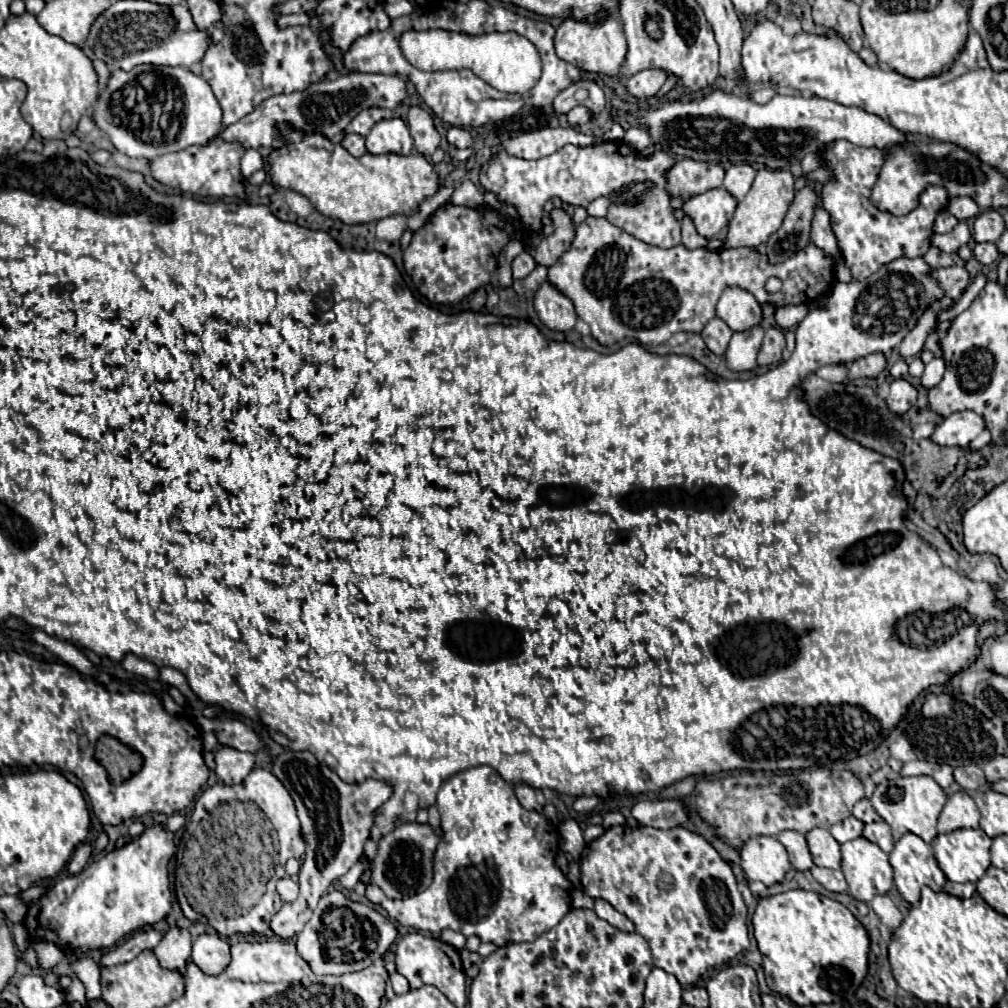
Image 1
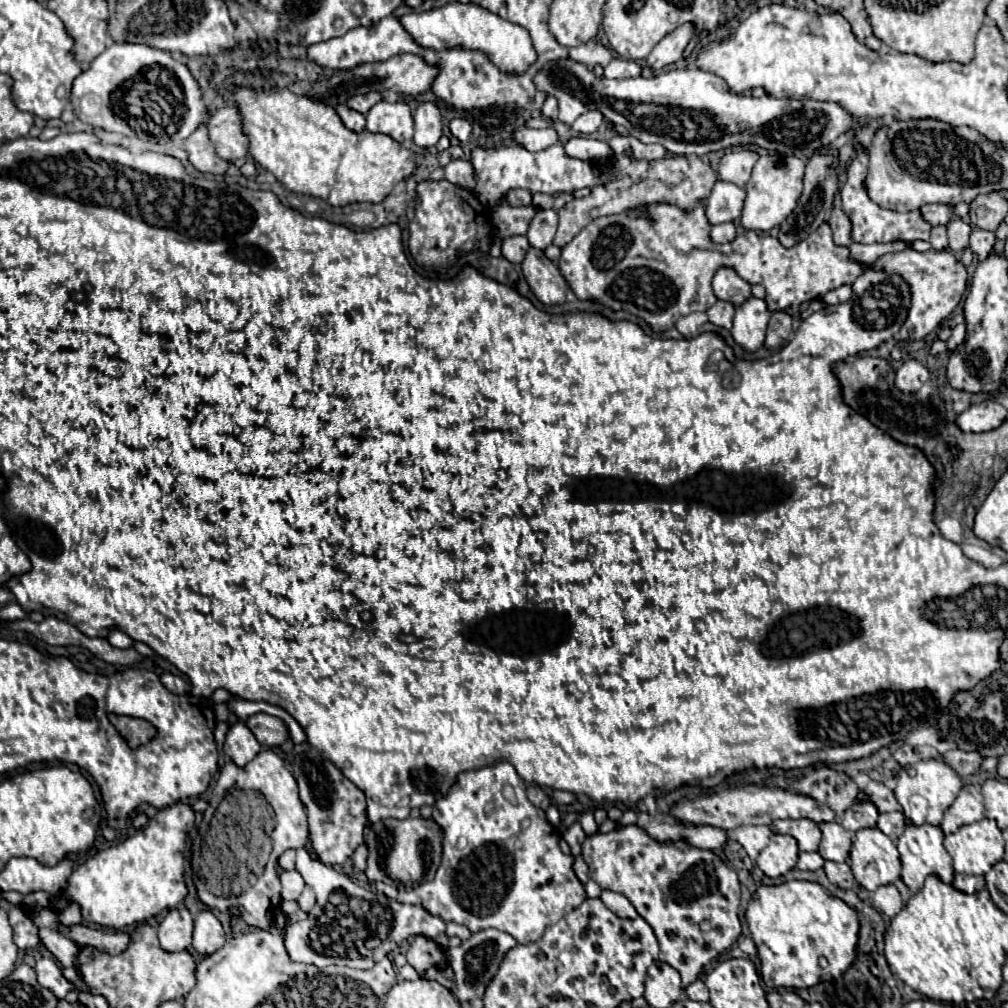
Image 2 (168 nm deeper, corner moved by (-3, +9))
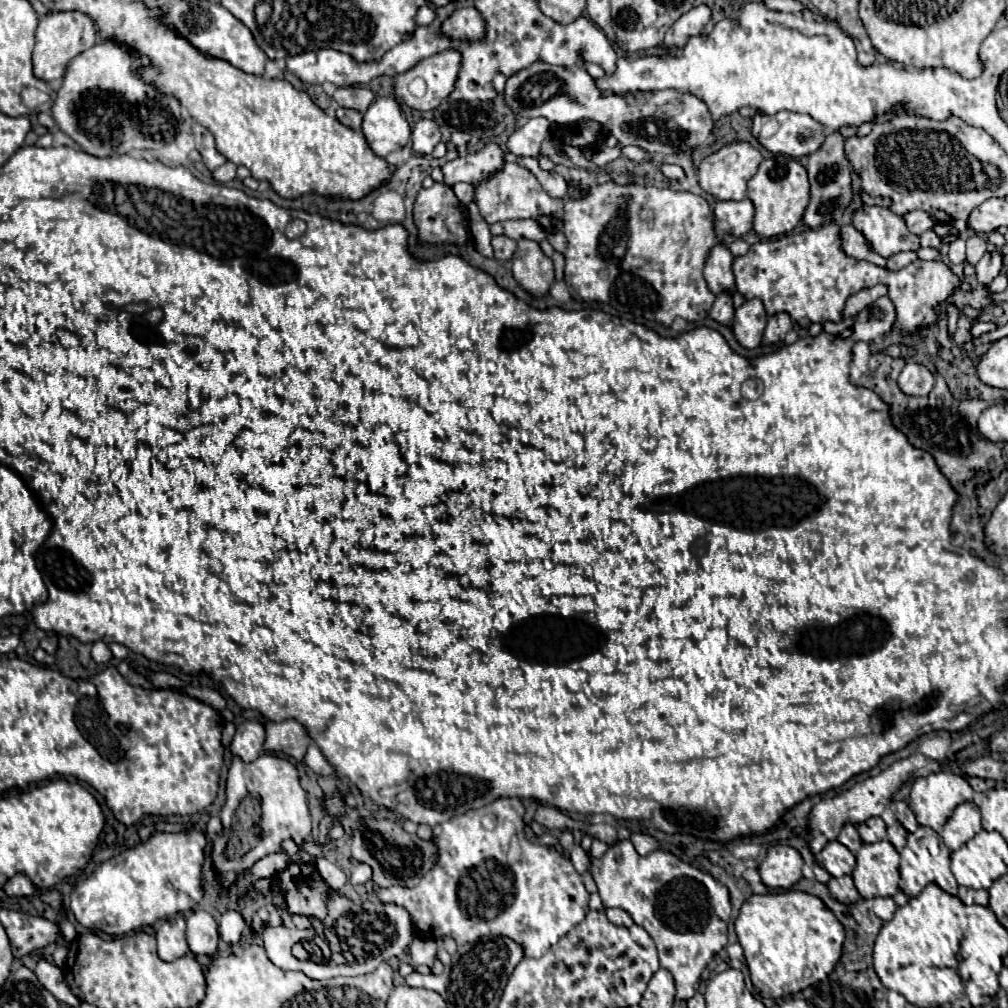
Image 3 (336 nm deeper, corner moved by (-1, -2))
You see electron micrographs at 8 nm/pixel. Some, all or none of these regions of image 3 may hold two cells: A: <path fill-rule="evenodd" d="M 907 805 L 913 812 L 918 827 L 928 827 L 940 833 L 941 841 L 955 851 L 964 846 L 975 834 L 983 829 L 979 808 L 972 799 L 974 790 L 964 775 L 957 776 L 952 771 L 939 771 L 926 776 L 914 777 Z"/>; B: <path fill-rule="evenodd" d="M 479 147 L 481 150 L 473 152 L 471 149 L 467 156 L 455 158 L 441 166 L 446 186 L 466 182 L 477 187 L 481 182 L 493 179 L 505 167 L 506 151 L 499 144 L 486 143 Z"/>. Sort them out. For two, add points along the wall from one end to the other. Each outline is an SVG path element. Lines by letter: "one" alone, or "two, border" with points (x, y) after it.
A: two, border (971, 801), (963, 801), (952, 812), (942, 825), (940, 833)
B: one

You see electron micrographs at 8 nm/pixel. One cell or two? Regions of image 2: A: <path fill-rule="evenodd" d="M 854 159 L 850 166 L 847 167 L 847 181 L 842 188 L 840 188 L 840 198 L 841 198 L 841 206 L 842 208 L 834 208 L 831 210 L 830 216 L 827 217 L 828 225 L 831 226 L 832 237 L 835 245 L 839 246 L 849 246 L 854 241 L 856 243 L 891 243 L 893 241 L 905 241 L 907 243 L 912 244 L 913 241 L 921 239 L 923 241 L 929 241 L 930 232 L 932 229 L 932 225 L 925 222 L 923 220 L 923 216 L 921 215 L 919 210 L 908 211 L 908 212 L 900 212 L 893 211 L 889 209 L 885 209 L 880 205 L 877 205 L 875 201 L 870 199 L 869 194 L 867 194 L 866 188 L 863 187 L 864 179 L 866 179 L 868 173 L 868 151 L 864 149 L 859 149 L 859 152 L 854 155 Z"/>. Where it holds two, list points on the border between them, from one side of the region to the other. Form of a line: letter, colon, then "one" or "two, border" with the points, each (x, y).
A: two, border (842, 208), (842, 211), (850, 221), (850, 235), (853, 241)

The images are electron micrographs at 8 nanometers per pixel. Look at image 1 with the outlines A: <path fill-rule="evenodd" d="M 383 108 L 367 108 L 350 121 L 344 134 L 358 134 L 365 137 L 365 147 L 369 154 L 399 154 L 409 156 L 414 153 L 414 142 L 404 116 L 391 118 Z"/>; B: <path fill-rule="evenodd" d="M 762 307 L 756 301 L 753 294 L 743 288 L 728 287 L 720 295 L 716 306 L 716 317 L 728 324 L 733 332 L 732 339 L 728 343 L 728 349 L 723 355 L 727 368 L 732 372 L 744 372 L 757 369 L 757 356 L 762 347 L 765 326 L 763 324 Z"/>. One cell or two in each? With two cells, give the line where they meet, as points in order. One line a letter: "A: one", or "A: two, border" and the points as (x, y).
A: two, border (388, 117), (380, 119), (364, 136)
B: two, border (762, 324), (747, 329), (733, 333)

